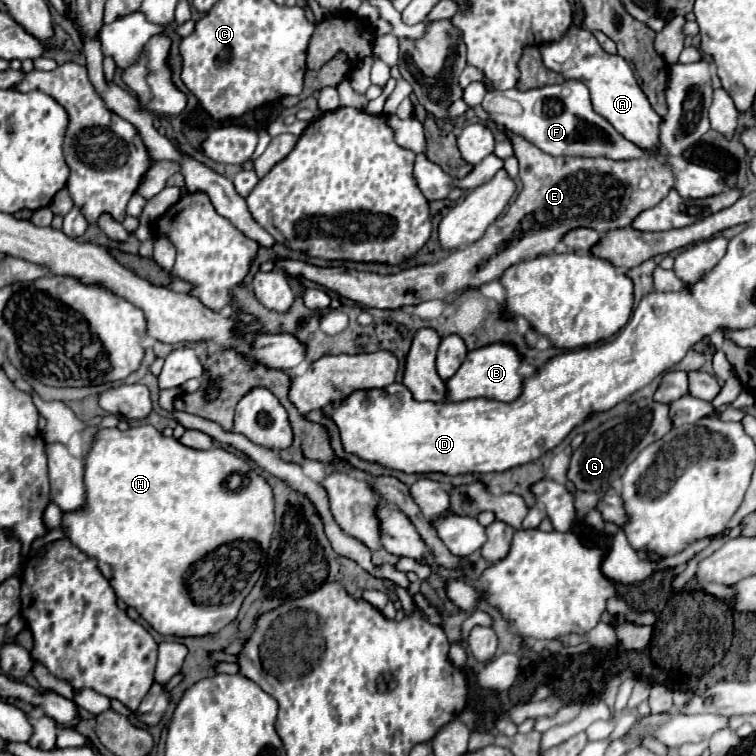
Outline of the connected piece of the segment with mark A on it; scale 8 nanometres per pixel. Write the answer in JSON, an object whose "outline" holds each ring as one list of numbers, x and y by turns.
{"outline":[[572,25,562,39,538,45,538,51,542,55,542,63,550,71,560,73,566,81,582,81,590,89,594,111,602,115,620,135,624,135,632,143,640,143,640,147,644,147,646,151,658,147,658,113,652,109,650,101,636,83,636,77,626,59,606,53,592,31]]}

